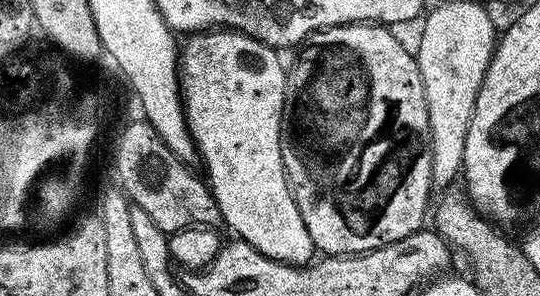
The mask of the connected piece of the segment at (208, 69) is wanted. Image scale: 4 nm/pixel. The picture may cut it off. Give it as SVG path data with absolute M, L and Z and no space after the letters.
M212 28L206 32L195 32L190 35L191 38L187 43L181 46L181 65L179 71L179 89L181 91L181 101L183 104L183 113L187 116L187 133L190 134L192 142L198 157L203 158L203 162L207 165L206 181L209 183L212 195L220 208L220 214L226 225L231 225L236 230L238 237L242 241L248 242L253 248L257 248L257 252L261 252L265 256L269 256L278 262L284 262L290 266L306 266L312 261L313 255L316 253L313 240L309 236L309 228L305 228L305 220L301 220L301 212L297 212L297 204L291 195L291 185L287 182L287 173L283 167L283 157L281 156L281 123L283 120L283 102L287 99L287 76L288 71L285 66L279 63L279 58L274 49L266 46L265 43L257 41L249 34L236 32L231 28Z

